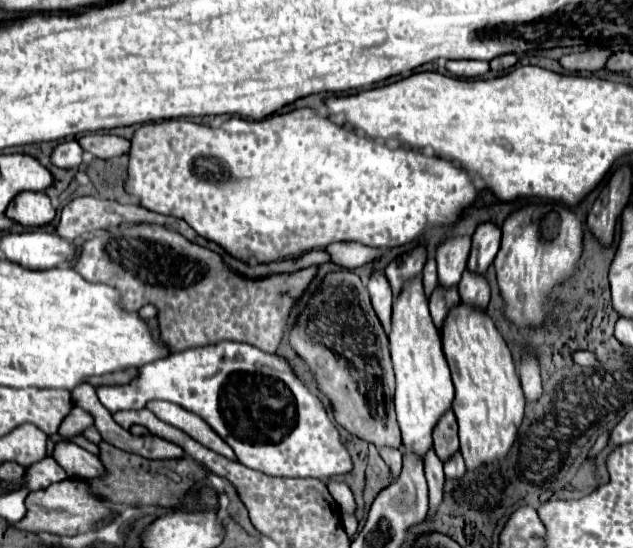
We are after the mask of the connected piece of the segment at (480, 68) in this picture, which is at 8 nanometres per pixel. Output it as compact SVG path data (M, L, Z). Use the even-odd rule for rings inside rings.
M446 61L446 69L456 77L482 77L490 67L486 61Z

